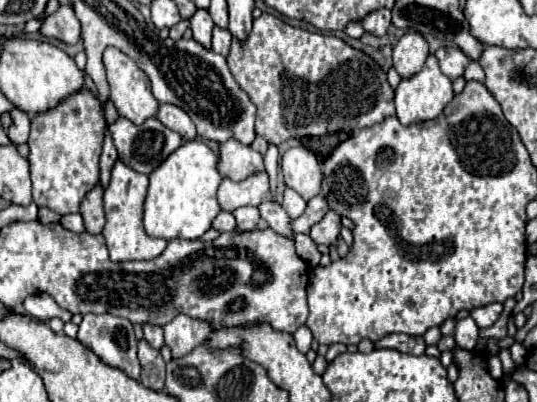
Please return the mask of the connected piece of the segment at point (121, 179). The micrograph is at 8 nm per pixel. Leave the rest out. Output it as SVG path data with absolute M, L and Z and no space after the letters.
M116 160L112 168L112 180L110 186L104 190L104 212L106 212L106 224L104 224L104 238L106 246L110 250L112 262L124 262L124 260L150 260L162 254L166 248L164 238L152 238L146 234L142 224L142 206L146 200L148 190L148 176L132 170L122 160Z

